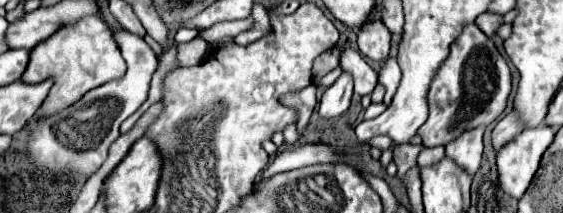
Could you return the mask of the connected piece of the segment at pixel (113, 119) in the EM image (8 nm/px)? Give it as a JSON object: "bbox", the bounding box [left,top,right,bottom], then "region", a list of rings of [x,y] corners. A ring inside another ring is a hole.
{"bbox":[27,32,157,176],"region":[[[115,32],[113,36],[121,48],[121,54],[127,62],[127,74],[121,80],[107,82],[99,88],[87,92],[75,104],[51,114],[37,118],[27,126],[27,160],[37,168],[47,168],[55,174],[67,176],[93,176],[101,164],[107,160],[109,146],[119,138],[119,126],[129,118],[145,100],[149,92],[151,76],[157,68],[157,56],[147,46],[147,42],[131,32]],[[117,98],[117,100],[103,100]]]}

